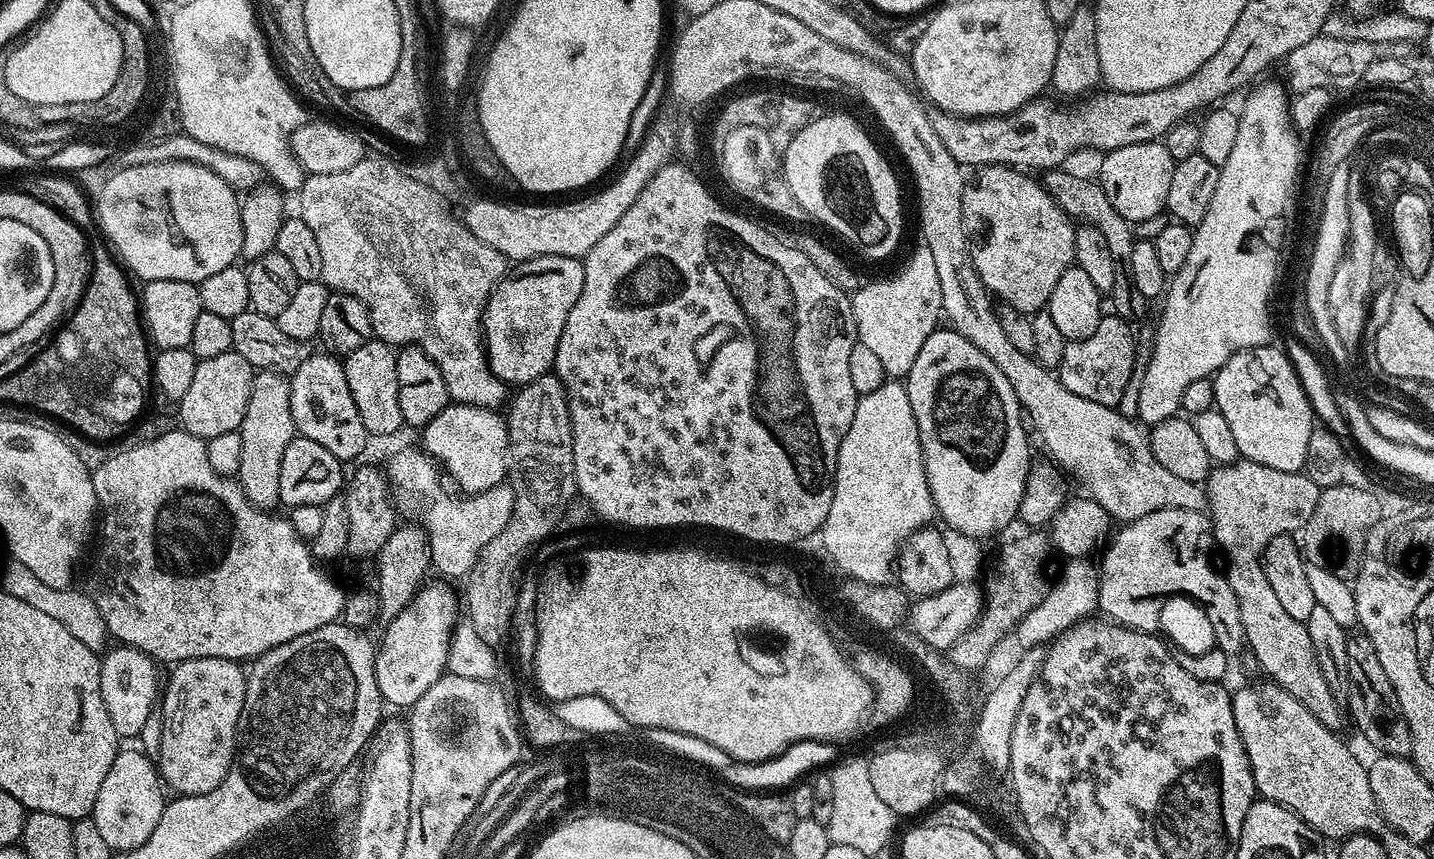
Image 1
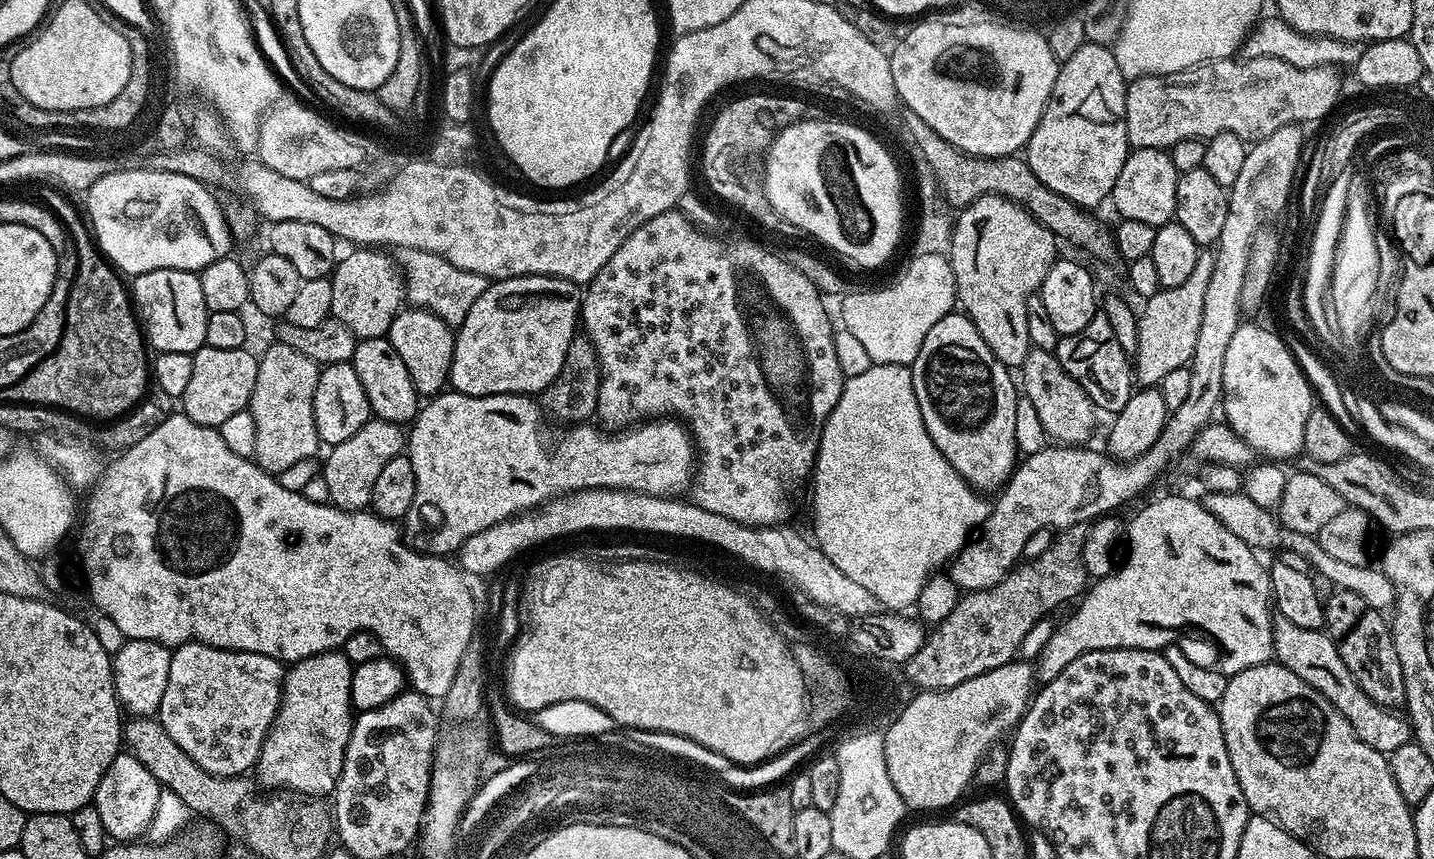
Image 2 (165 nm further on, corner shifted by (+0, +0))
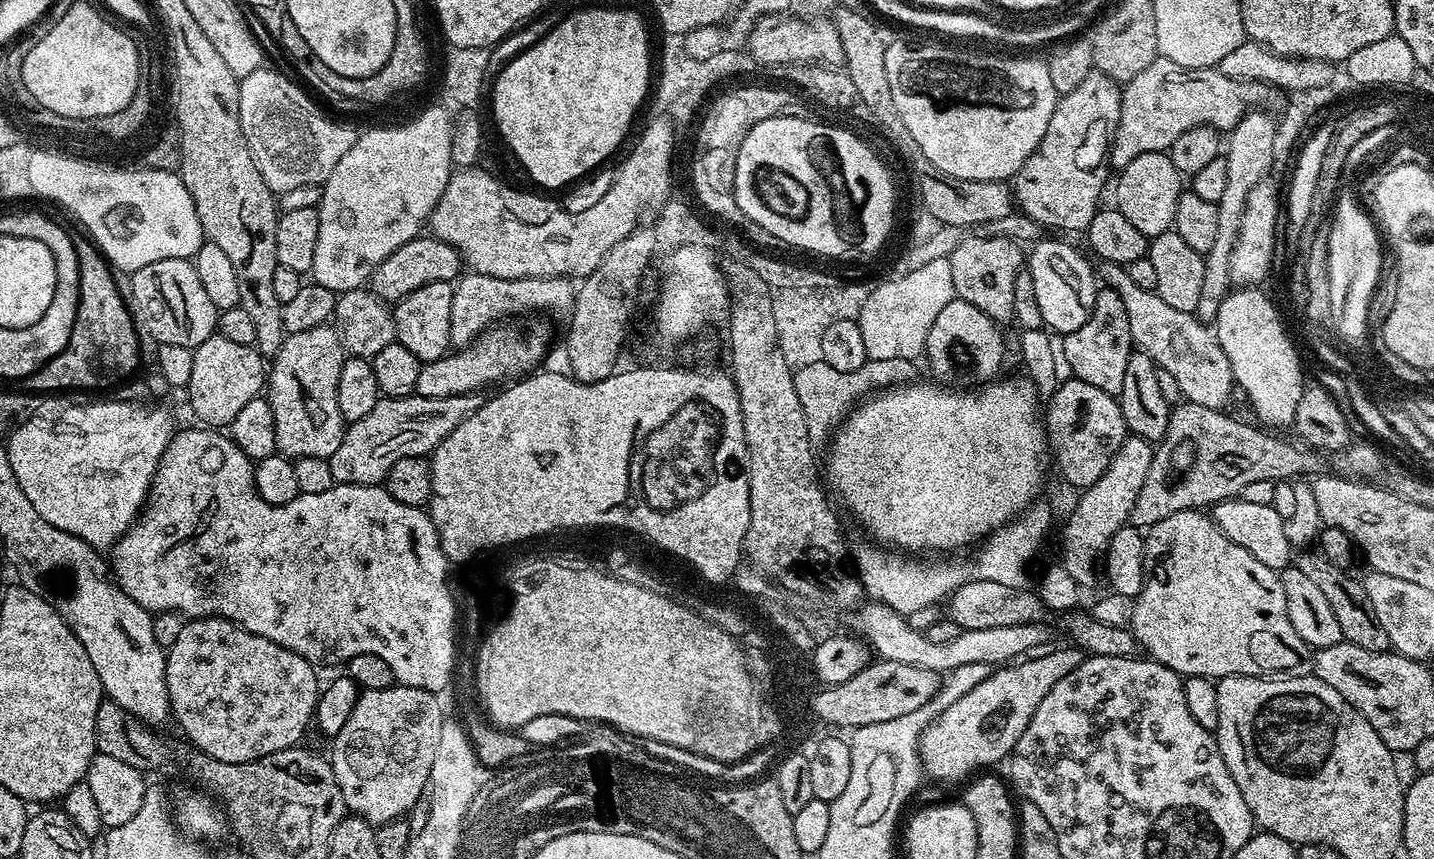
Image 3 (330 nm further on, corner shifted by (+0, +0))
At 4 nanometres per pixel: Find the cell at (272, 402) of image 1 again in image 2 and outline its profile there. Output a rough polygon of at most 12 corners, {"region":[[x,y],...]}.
{"region":[[273,342],[250,405],[254,459],[279,474],[322,448],[321,365]]}

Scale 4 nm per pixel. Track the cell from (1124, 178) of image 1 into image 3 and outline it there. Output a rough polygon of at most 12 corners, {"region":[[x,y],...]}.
{"region":[[1168,152],[1119,169],[1115,207],[1149,238],[1169,231],[1182,177]]}

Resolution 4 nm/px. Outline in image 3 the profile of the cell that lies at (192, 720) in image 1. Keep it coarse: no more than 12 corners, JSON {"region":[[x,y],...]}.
{"region":[[221,616],[167,649],[171,715],[237,764],[295,748],[317,669]]}

